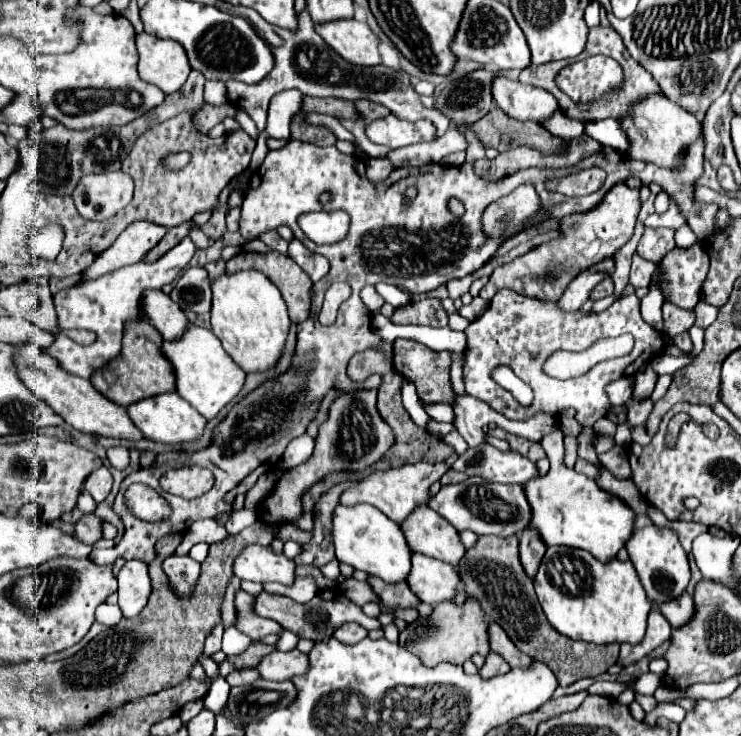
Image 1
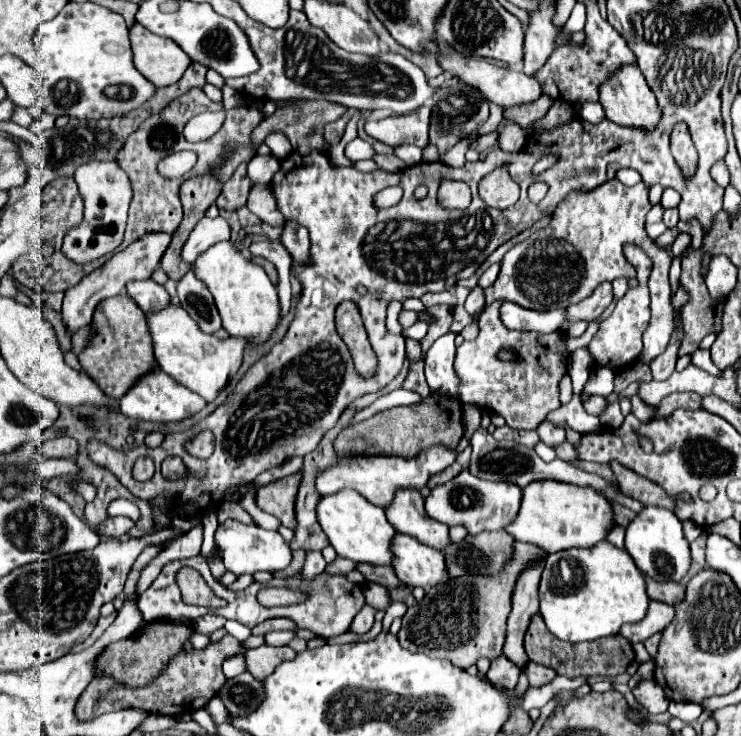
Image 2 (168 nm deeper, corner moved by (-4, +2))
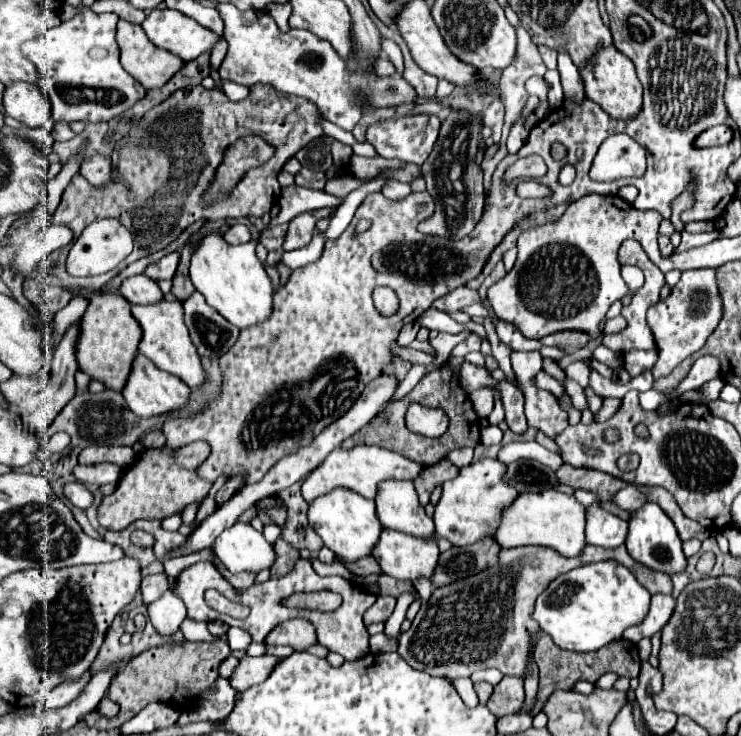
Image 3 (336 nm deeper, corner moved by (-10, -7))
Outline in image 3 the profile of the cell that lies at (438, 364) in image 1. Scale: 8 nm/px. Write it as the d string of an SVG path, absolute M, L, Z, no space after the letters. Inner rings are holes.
M410 404L408 412L406 412L406 426L410 432L438 438L448 430L448 416L442 408Z

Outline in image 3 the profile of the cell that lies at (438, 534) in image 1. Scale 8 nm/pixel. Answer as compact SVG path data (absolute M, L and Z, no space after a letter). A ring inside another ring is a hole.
M386 480L378 484L378 498L374 498L374 502L378 520L384 528L424 538L434 534L434 522L418 504L410 480Z

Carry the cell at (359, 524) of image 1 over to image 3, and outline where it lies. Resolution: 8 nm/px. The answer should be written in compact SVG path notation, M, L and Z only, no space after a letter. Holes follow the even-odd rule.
M334 488L334 492L328 492L326 496L318 496L308 506L308 522L322 538L324 546L328 546L338 558L346 562L354 562L358 558L370 556L382 532L382 524L378 522L374 500L366 500L364 496L358 496L356 492L350 492L346 488Z

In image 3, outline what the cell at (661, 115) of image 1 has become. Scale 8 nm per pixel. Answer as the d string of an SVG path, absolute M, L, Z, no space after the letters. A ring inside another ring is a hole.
M614 46L598 48L596 54L592 54L592 58L588 60L588 64L578 68L578 72L580 72L580 78L584 82L586 96L590 100L594 100L596 104L600 104L602 110L608 112L612 118L626 120L626 118L640 112L640 108L642 108L642 84L636 76L632 60L626 58L622 52L618 52Z

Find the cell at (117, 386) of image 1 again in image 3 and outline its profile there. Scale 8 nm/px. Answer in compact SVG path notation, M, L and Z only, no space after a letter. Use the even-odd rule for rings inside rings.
M76 288L74 296L84 296L88 300L88 308L80 318L80 330L78 330L80 332L76 344L78 368L92 380L98 380L106 384L106 388L120 392L128 380L132 360L138 352L138 344L142 338L142 328L130 312L130 302L126 302L120 294L114 292L100 292L86 288Z

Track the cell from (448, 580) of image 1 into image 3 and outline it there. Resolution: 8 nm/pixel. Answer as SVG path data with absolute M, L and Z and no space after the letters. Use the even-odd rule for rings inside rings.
M382 530L372 558L378 560L384 574L398 580L416 580L418 576L430 578L438 562L436 534L430 538L416 538L396 530Z

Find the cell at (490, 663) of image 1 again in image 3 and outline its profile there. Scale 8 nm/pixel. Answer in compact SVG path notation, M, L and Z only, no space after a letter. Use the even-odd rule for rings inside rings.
M504 676L504 680L498 686L494 686L494 692L486 706L496 716L506 716L520 712L522 704L524 704L524 682L516 676Z

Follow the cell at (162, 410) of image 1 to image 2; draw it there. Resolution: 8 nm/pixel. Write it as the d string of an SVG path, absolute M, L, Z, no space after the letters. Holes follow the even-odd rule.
M156 369L148 375L144 375L122 399L120 399L120 409L124 415L130 419L140 419L140 421L156 421L156 423L178 423L184 421L196 413L200 413L206 407L206 401L196 395L194 391L186 389L184 385L176 383L170 375L166 375L162 369Z

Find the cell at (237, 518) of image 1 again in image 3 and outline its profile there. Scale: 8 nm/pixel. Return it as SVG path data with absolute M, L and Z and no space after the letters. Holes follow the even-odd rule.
M236 522L234 526L226 528L216 538L214 552L232 574L244 570L260 572L264 568L272 568L276 558L272 544L264 540L262 532L244 522Z

